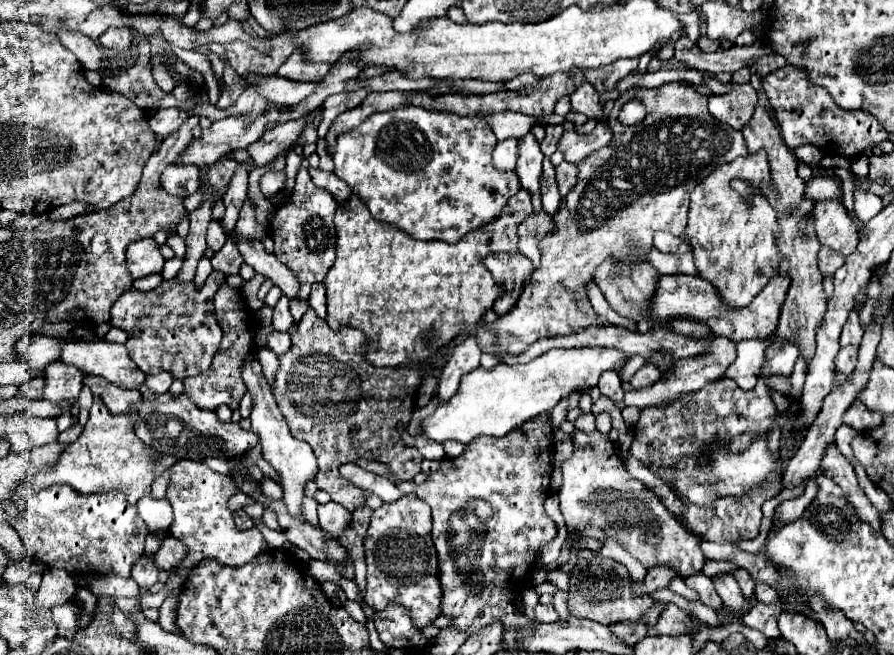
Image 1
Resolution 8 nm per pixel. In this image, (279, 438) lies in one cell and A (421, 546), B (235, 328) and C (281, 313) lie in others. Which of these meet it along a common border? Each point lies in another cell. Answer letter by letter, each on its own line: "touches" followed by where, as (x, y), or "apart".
A: apart
B: touches (242, 369)
C: apart

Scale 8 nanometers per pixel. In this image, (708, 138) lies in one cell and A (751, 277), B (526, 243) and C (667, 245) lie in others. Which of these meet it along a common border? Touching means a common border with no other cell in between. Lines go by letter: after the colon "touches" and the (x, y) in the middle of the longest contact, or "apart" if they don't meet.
A: touches (701, 180)
B: touches (542, 239)
C: touches (665, 231)

